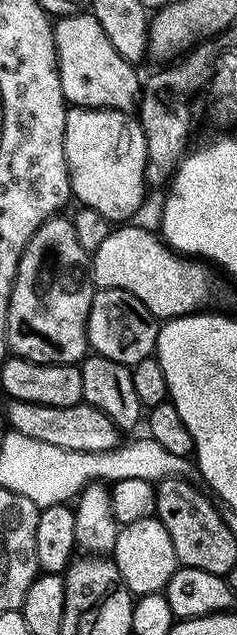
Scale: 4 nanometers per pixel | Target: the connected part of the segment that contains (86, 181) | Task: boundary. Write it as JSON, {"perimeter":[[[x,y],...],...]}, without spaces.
{"perimeter":[[[73,107],[65,112],[65,160],[67,161],[67,169],[69,170],[69,185],[71,195],[74,200],[78,199],[81,207],[90,207],[95,209],[95,213],[103,213],[103,217],[107,217],[114,224],[121,225],[129,219],[141,207],[141,202],[145,199],[145,191],[147,192],[147,184],[145,182],[145,171],[148,164],[147,142],[144,141],[143,129],[138,120],[132,114],[123,111],[108,111],[106,107]]]}

